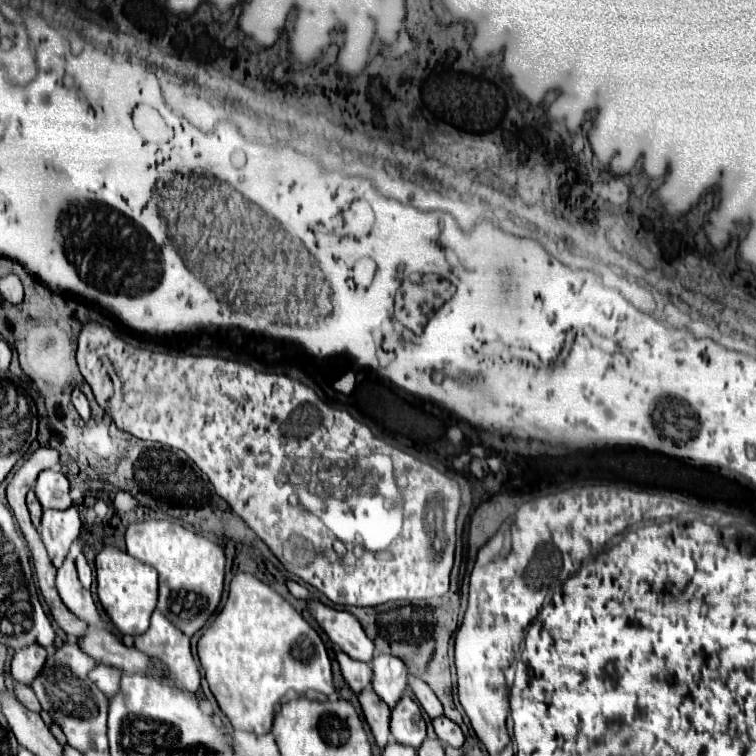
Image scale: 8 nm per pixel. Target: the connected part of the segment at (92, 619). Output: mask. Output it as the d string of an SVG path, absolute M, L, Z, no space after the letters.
M71 558L65 560L65 564L57 570L57 590L61 600L77 618L87 622L89 626L96 626L100 622L97 606L91 598L91 592L85 590L77 578L75 562Z

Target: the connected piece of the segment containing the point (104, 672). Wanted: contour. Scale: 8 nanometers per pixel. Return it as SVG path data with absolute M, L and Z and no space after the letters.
M99 664L93 668L93 672L89 672L89 678L97 684L97 688L107 694L107 696L113 696L117 690L119 690L119 680L121 680L123 672L119 668L113 668L113 666L105 666L105 664Z

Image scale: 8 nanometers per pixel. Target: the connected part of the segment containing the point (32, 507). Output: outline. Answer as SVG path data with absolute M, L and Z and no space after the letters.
M31 490L29 494L27 494L27 508L29 508L29 514L31 514L31 522L33 522L33 526L39 530L41 526L41 504L39 504L39 500L37 500L37 496L35 496L35 492Z

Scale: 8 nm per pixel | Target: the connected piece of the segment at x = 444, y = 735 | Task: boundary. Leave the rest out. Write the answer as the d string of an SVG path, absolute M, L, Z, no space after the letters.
M441 716L441 718L435 718L433 720L433 728L435 728L435 734L437 734L437 738L439 740L443 740L445 744L451 744L451 746L455 746L455 748L461 748L463 746L463 732L461 732L461 728L453 722L453 720L449 720L449 718L445 718L445 716Z

